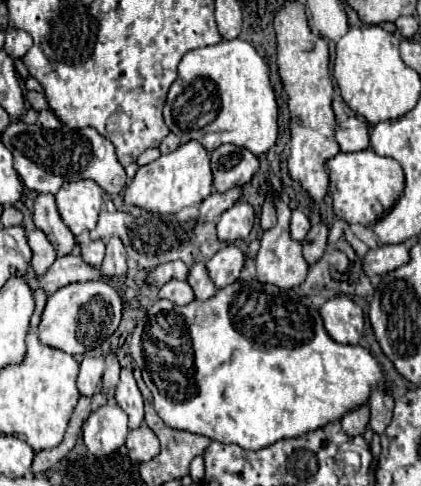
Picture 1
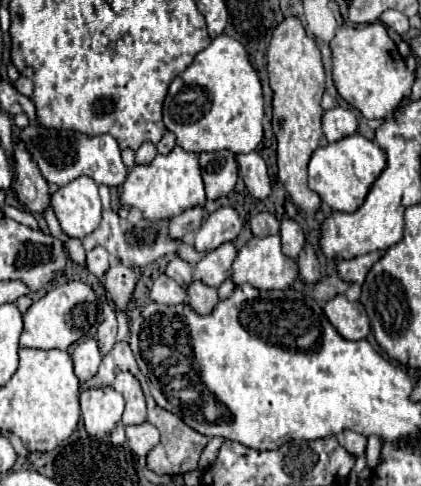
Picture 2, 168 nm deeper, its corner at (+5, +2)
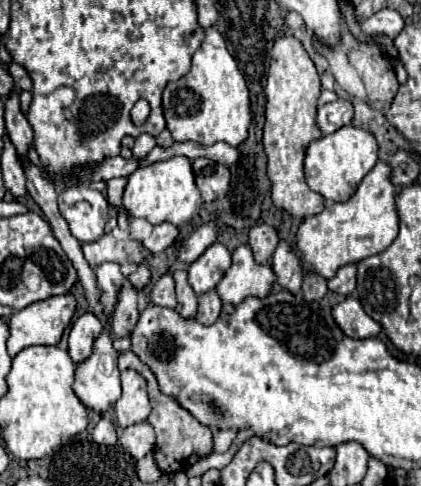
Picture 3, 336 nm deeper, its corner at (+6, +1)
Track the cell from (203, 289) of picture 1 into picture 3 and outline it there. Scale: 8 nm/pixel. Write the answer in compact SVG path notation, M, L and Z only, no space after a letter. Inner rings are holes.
M211 289L209 293L199 295L197 301L199 301L199 307L197 307L195 319L199 323L203 323L203 325L211 325L219 317L219 313L221 313L221 299L219 299L217 291Z

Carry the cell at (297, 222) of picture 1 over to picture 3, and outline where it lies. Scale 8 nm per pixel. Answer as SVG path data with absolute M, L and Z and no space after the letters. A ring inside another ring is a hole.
M279 241L271 267L277 273L277 283L285 287L291 293L297 293L301 289L301 279L303 279L303 267L301 267L301 257L295 253L293 245L287 241Z

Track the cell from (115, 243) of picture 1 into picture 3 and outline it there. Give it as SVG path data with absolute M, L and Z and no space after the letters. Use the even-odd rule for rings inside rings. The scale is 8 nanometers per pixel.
M125 283L119 291L115 309L113 309L113 333L117 337L125 337L131 333L139 319L139 309L137 309L137 289L131 283Z

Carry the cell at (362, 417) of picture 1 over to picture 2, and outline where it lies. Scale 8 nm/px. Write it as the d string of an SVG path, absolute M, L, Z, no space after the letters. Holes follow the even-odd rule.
M344 430L344 432L340 432L340 434L336 436L336 440L338 440L338 444L340 444L342 448L346 448L346 452L352 454L354 458L356 458L356 456L362 456L362 454L366 452L366 436L362 436L362 434L358 434L358 432Z

